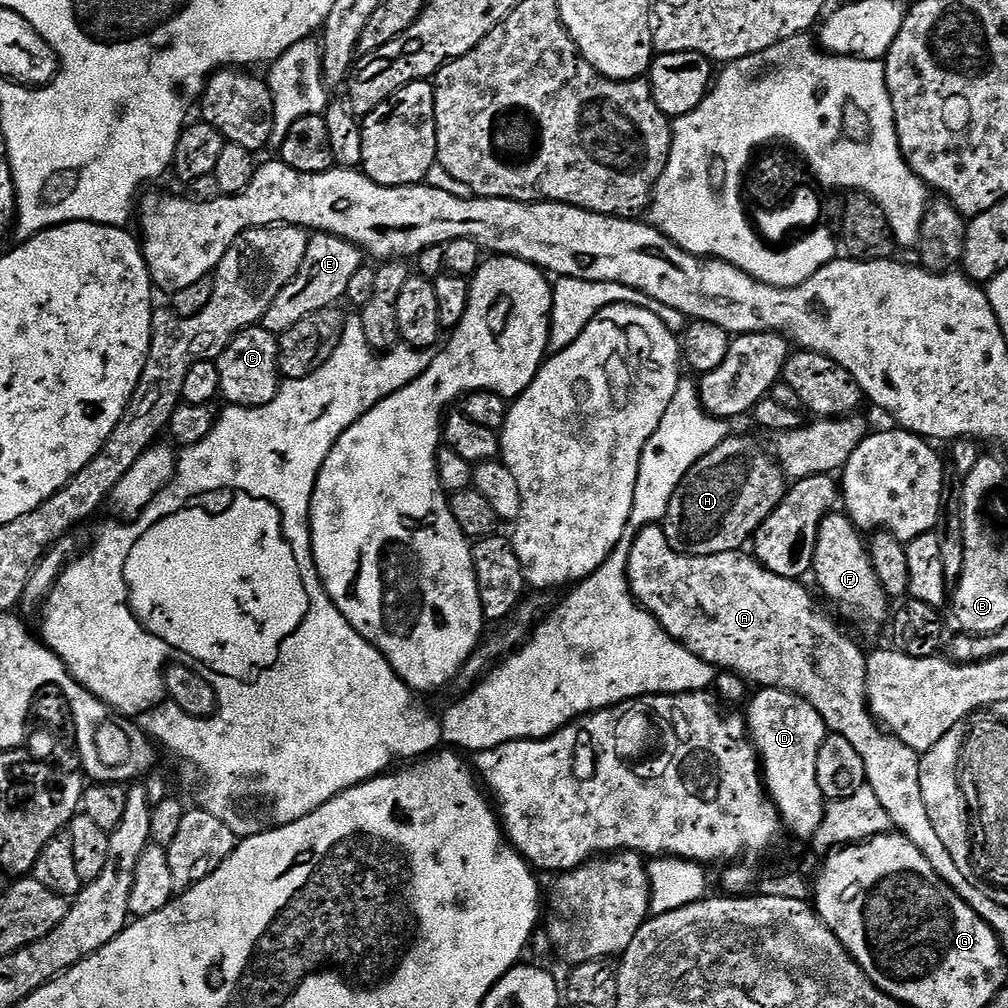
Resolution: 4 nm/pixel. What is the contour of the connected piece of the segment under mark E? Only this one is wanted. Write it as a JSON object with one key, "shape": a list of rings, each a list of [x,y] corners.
{"shape":[[[329,232],[313,235],[308,241],[306,258],[302,262],[298,274],[286,285],[282,290],[282,294],[278,294],[278,298],[274,298],[274,302],[270,302],[270,310],[266,310],[262,326],[266,330],[279,334],[290,330],[290,326],[302,322],[302,318],[306,318],[306,314],[314,314],[323,308],[339,305],[341,303],[339,300],[343,301],[346,297],[346,286],[350,286],[350,277],[359,268],[365,267],[365,264],[365,253],[357,244],[351,244],[351,242],[344,240],[340,236],[331,236]]]}

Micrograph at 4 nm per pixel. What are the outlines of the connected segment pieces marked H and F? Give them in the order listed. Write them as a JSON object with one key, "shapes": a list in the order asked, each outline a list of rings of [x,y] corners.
{"shapes":[[[[728,435],[722,443],[714,446],[706,458],[702,458],[686,474],[686,478],[674,490],[670,506],[666,510],[662,527],[670,546],[681,556],[709,556],[723,552],[738,552],[744,543],[755,537],[762,522],[782,502],[785,492],[790,487],[775,455],[764,448],[752,436]]],[[[833,511],[818,530],[811,575],[816,576],[820,588],[836,604],[848,611],[852,620],[864,624],[884,624],[890,620],[890,601],[874,574],[868,557],[868,545],[859,528],[843,511]]]]}

